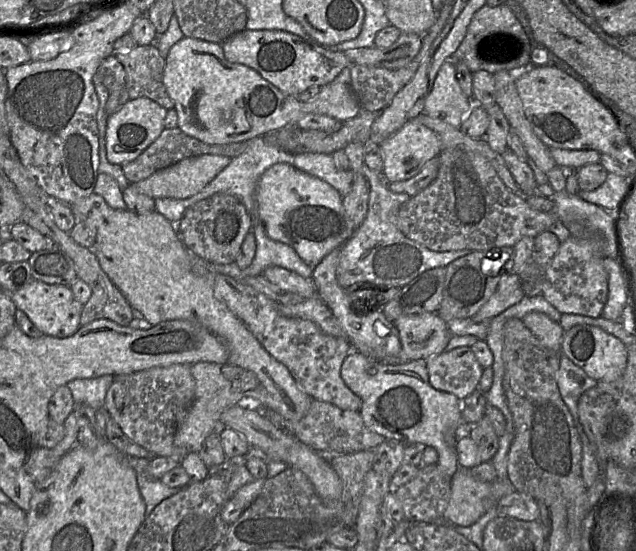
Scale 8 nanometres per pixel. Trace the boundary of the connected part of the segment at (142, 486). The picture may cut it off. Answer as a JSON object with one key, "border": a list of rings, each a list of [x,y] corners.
{"border":[[[127,457],[129,465],[135,470],[140,494],[145,502],[146,516],[163,500],[174,495],[179,488],[171,488],[160,480],[150,477],[147,472],[148,459]]]}

